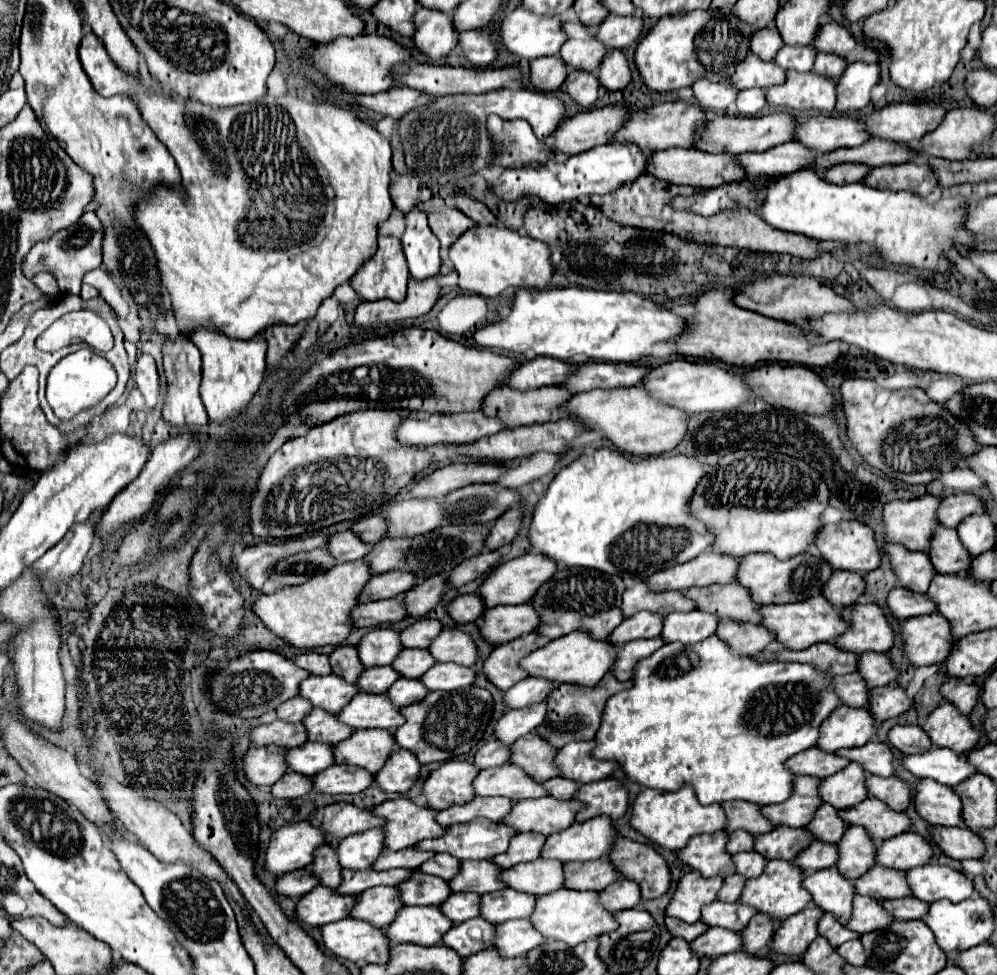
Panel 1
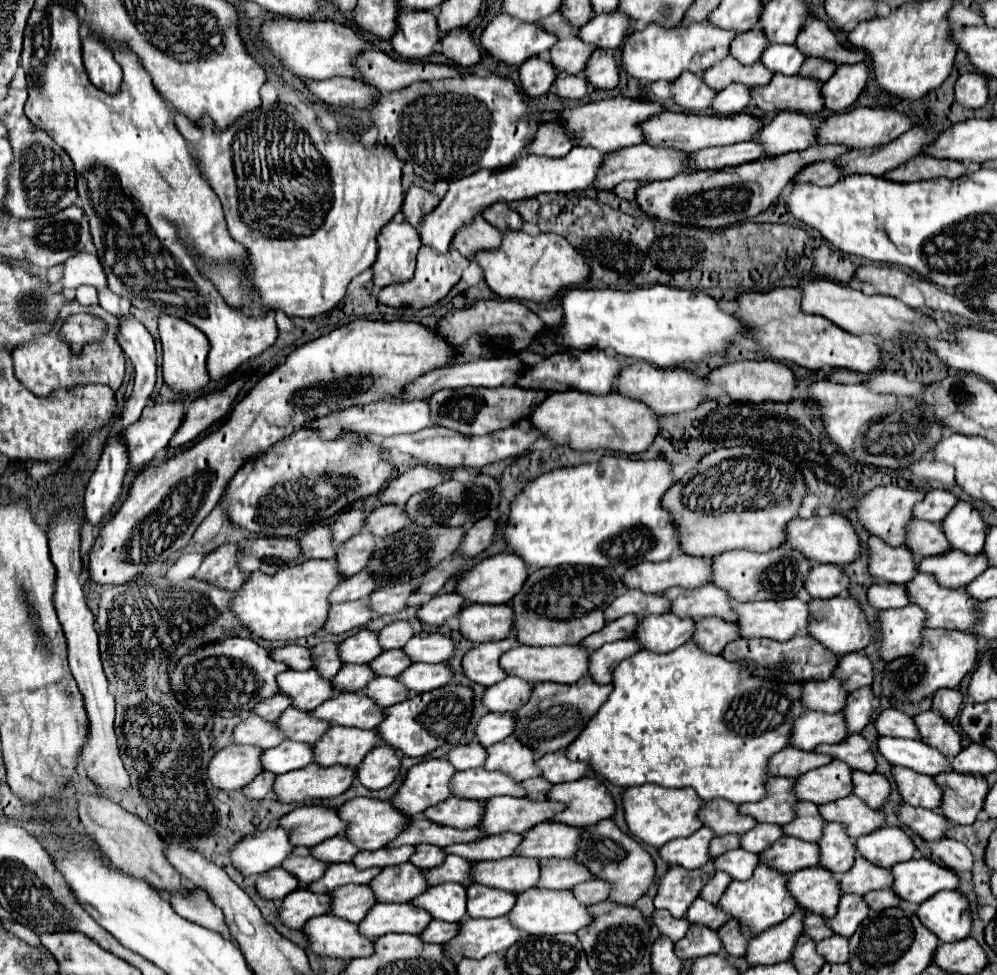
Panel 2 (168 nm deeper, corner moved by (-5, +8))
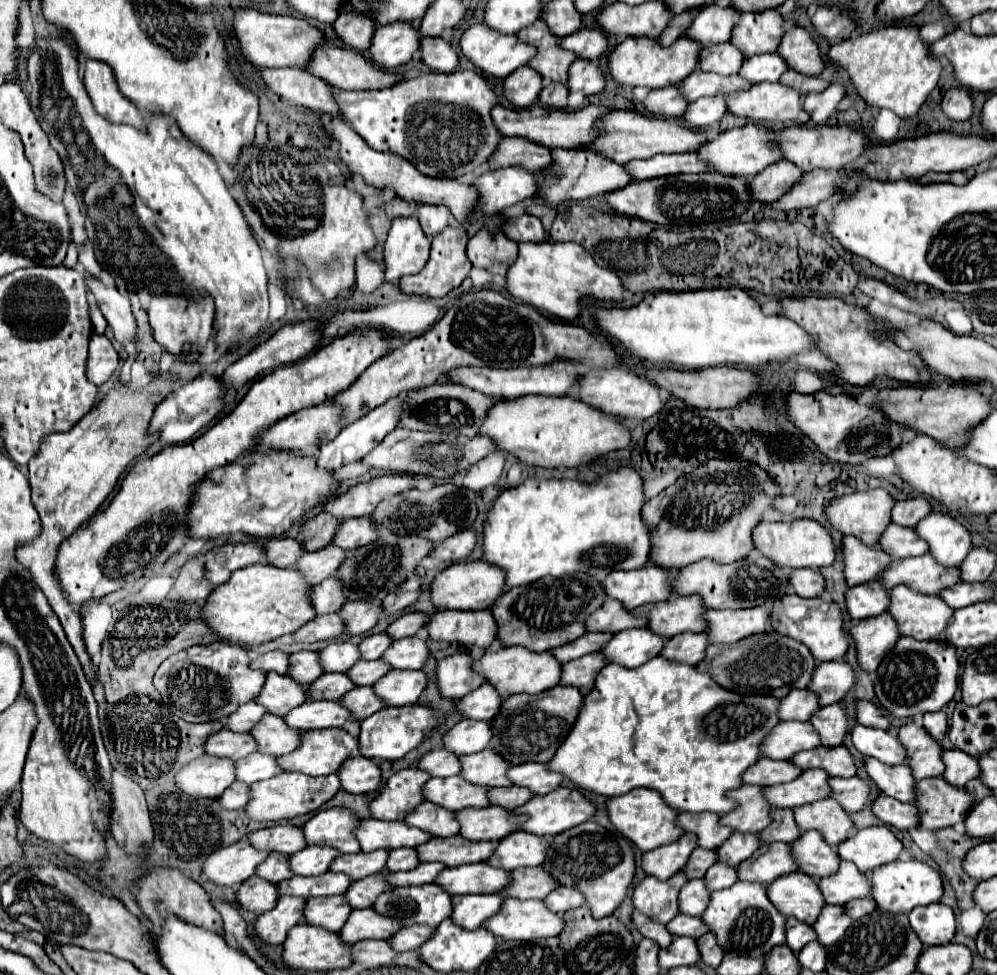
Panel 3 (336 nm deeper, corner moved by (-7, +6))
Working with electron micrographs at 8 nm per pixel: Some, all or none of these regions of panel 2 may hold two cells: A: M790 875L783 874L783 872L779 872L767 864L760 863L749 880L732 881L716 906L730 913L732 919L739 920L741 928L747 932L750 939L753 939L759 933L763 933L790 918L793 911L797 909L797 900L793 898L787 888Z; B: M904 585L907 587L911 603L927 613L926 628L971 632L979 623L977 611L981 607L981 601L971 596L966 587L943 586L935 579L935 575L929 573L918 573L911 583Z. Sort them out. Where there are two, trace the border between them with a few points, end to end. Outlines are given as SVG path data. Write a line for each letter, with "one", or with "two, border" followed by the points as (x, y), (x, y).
A: one
B: one

